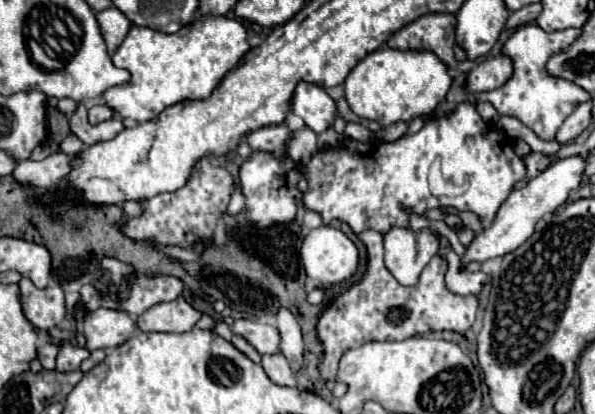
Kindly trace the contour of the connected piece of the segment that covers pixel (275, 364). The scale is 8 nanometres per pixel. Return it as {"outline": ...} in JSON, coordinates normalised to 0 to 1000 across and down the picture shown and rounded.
{"outline":[[[442,855],[439,884],[449,899],[449,908],[469,928],[469,932],[496,932],[496,908],[489,899],[489,884],[476,855]]]}

